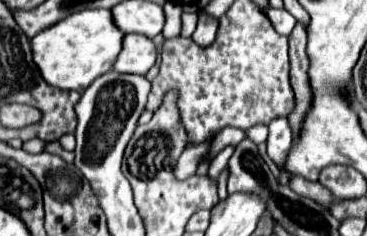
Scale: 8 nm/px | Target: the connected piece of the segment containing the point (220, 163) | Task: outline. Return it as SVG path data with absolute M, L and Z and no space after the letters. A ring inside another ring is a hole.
M227 146L212 160L208 170L208 175L211 179L216 182L218 181L220 172L227 166L227 162L232 156L234 150L235 147Z

